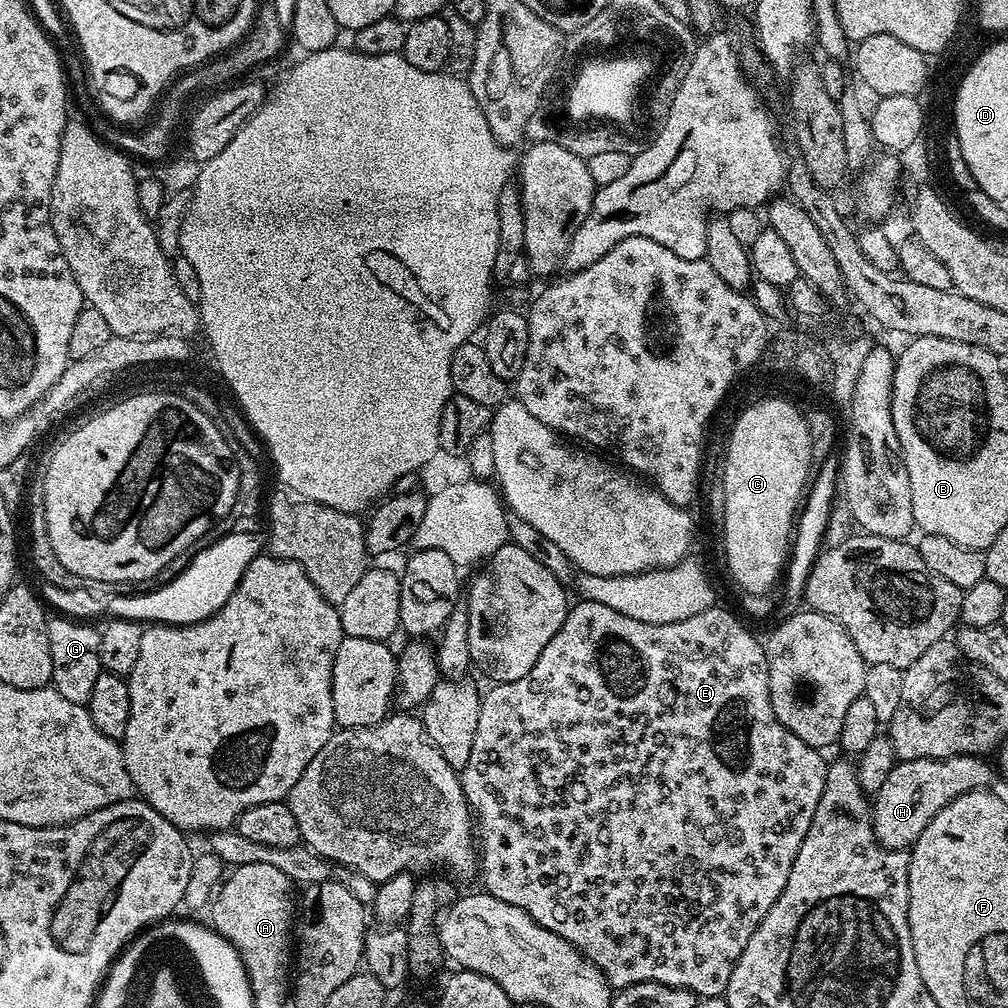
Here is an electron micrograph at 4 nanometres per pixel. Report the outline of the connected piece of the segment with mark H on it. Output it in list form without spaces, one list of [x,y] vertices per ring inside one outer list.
[[[983,755],[951,756],[945,760],[918,758],[901,760],[886,774],[882,790],[874,794],[872,806],[872,829],[876,841],[884,848],[911,849],[926,826],[954,798],[967,792],[978,792],[989,787],[994,768],[987,764]]]

